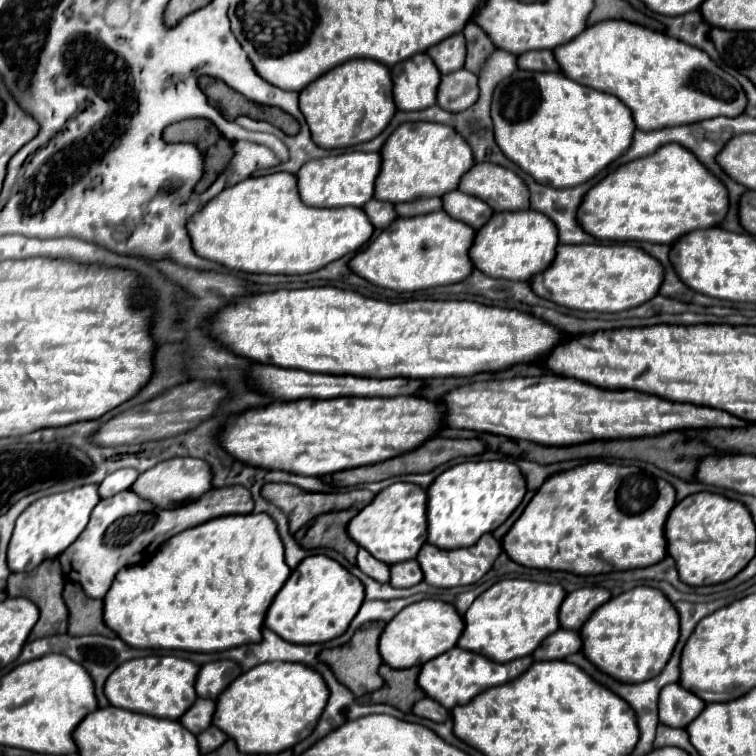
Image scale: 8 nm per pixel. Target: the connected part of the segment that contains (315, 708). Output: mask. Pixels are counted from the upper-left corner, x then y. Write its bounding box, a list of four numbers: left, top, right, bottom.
[214,662,328,754]

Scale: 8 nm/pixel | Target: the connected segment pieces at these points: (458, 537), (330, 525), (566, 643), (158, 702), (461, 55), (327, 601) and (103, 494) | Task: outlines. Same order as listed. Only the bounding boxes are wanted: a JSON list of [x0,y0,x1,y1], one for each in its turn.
[[428,462,526,550],[296,508,358,564],[534,628,582,660],[104,656,200,720],[428,34,466,74],[266,556,364,644],[98,468,140,498]]

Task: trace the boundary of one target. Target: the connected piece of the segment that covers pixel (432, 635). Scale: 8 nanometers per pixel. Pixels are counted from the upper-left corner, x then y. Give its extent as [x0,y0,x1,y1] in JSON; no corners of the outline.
[380,600,464,668]

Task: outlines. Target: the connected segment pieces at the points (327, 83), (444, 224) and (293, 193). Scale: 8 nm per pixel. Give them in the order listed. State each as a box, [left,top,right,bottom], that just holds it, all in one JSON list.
[[300,60,396,148],[350,210,476,292],[190,172,374,274]]

